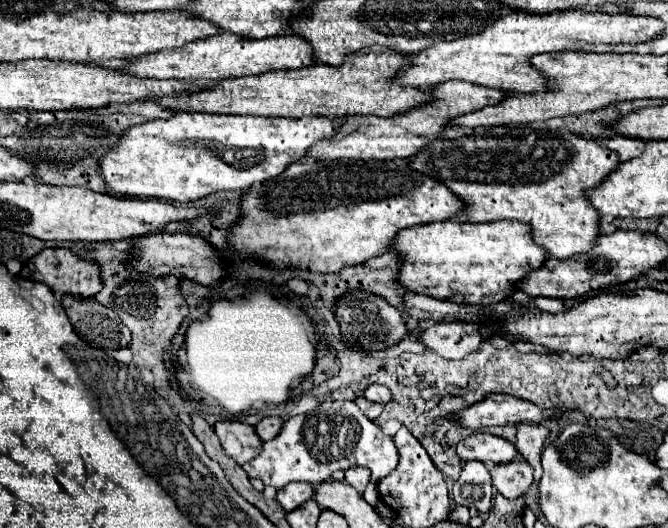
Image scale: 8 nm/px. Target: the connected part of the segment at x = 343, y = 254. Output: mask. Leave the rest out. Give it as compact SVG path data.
M305 158L297 164L291 164L281 176L277 176L277 180L269 180L269 188L267 184L255 184L251 190L247 190L245 198L243 198L243 212L245 216L241 218L241 224L237 224L237 228L233 228L233 232L229 232L231 244L235 248L247 248L247 250L265 250L265 254L261 254L259 258L267 260L271 266L275 268L301 268L307 270L311 268L313 272L337 272L345 266L359 266L365 264L367 260L385 254L389 250L393 250L395 244L395 236L399 230L403 228L413 228L413 226L421 226L421 224L429 224L429 222L437 222L437 220L449 220L457 214L461 214L465 210L465 202L461 202L461 198L457 194L453 194L445 184L409 168L407 160L353 160L353 158L343 158L343 160L313 160L313 158Z

